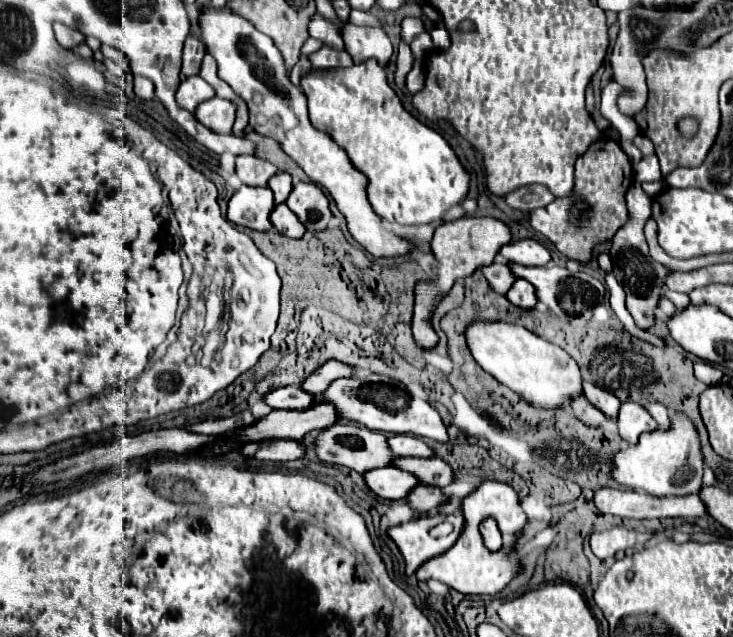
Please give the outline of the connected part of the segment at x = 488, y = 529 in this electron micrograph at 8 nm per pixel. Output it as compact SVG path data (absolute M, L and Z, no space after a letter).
M486 518L482 524L480 524L480 534L482 534L482 540L484 540L484 546L490 550L490 552L496 552L502 548L502 534L496 526L494 520Z

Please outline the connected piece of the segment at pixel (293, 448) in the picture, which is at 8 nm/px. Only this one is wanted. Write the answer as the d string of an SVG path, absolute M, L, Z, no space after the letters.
M276 440L276 442L246 442L244 446L240 446L240 454L256 460L290 462L304 456L304 450L298 446L298 442Z

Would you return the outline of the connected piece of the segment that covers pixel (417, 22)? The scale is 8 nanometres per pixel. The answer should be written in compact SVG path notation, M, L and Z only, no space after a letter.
M404 18L402 20L402 40L410 44L420 32L424 32L424 22L420 18Z

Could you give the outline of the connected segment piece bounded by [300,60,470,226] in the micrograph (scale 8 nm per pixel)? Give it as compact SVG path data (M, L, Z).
M366 60L364 64L340 70L310 70L300 86L308 98L312 126L330 134L336 144L348 152L354 166L368 176L368 200L378 216L402 226L432 224L442 220L452 206L462 204L468 196L470 174L460 164L452 146L436 130L406 112L398 94L388 86L384 68L376 60Z

